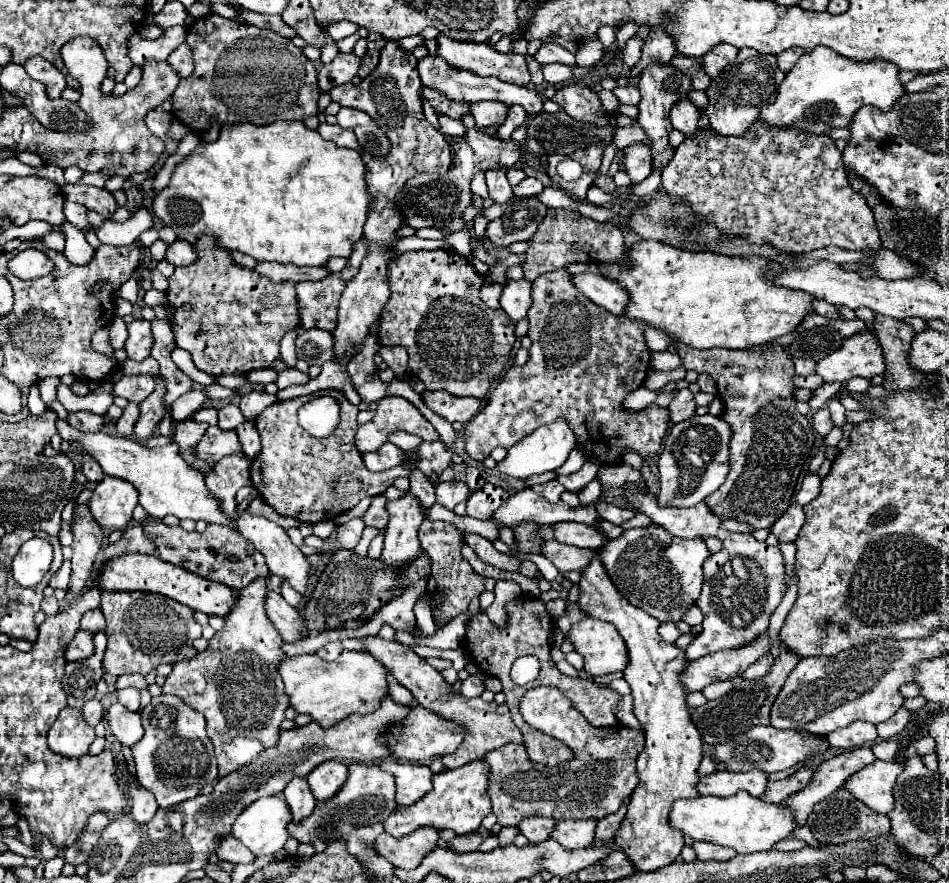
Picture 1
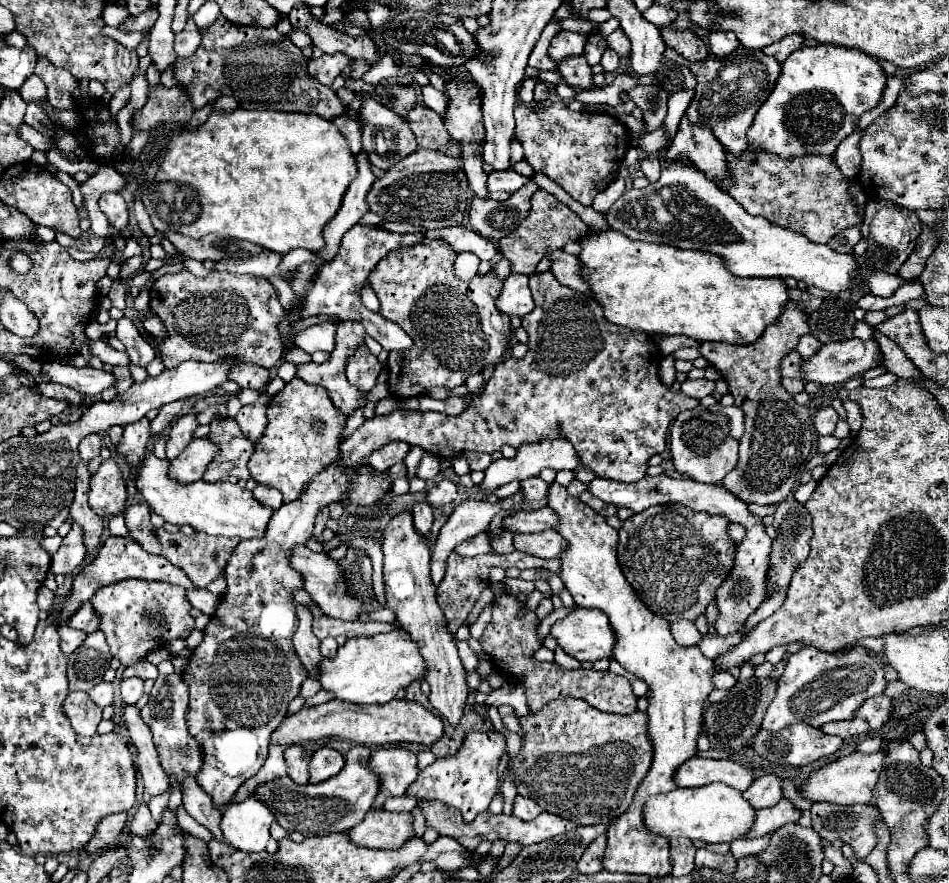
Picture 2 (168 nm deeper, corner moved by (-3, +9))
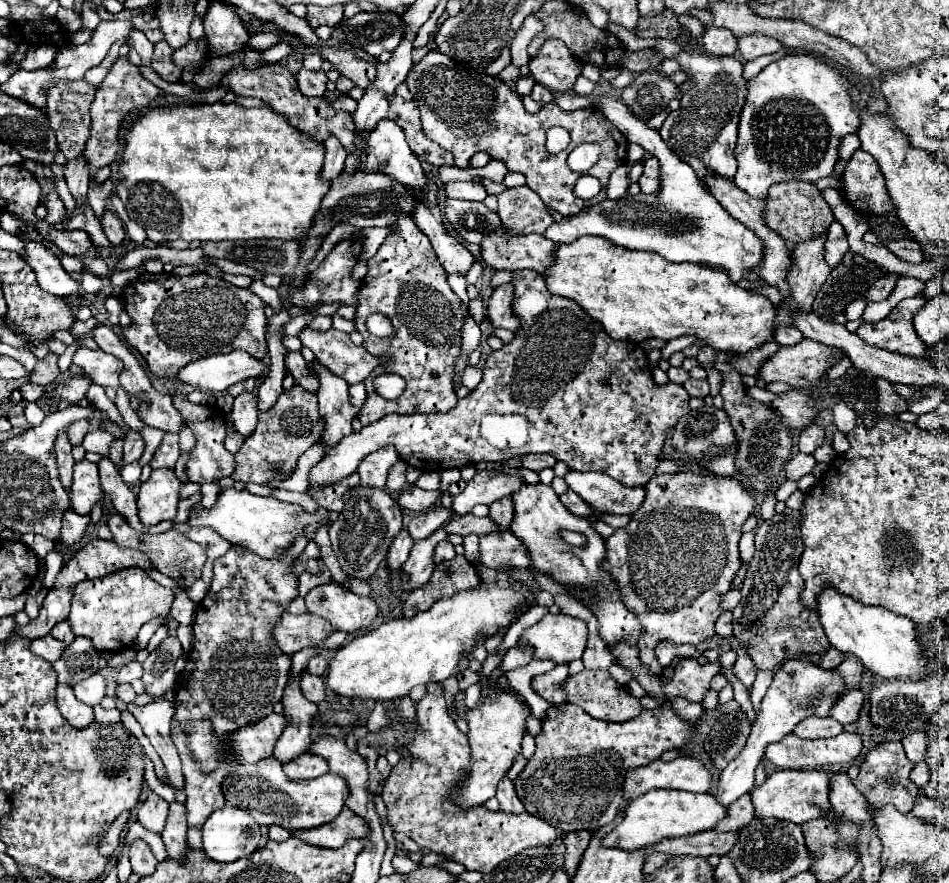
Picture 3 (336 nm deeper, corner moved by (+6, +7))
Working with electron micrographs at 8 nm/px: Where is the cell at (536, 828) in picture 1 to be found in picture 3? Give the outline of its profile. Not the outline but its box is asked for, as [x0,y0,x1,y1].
[496,778,524,814]

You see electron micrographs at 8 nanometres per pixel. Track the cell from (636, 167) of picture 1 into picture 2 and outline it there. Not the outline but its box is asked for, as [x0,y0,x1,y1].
[639,156,661,182]

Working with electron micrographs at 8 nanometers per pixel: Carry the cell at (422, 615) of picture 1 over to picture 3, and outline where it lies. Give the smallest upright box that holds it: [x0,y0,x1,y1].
[402,526,448,590]

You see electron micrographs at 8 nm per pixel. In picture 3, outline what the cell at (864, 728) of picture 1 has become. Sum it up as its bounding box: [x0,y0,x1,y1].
[794,718,844,738]

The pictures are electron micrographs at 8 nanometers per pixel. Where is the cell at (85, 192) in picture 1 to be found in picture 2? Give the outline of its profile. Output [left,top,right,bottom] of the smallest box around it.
[99,192,127,230]

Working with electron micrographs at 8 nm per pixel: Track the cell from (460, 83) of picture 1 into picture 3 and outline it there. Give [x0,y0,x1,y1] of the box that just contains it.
[530,84,554,104]

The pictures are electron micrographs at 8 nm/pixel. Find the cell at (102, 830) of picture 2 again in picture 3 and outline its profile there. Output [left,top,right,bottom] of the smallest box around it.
[98,812,130,856]

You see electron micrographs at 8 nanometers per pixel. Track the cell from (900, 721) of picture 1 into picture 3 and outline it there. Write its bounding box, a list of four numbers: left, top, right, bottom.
[830,688,864,726]

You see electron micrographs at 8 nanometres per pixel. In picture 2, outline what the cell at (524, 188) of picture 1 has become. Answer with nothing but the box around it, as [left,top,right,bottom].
[487,168,529,194]

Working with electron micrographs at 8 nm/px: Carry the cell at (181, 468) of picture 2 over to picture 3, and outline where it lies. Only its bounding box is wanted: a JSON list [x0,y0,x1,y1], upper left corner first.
[138,468,184,528]

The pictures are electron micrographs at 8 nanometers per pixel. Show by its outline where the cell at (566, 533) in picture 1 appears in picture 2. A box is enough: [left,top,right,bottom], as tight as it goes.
[501,508,559,534]

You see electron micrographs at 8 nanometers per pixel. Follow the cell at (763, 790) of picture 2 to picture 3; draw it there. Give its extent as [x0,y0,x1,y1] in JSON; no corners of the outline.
[716,792,754,832]

